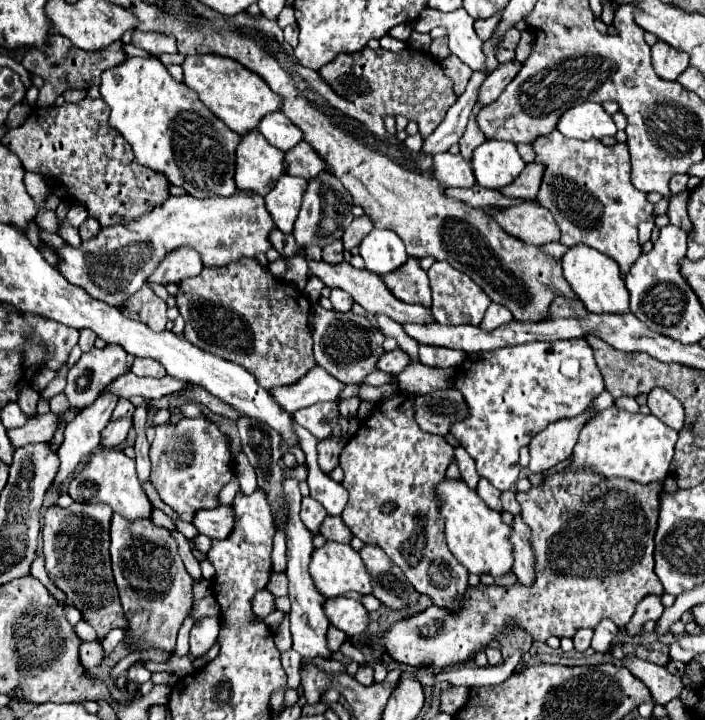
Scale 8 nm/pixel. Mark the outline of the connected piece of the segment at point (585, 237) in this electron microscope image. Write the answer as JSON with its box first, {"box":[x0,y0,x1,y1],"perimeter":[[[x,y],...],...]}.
{"box":[534,130,654,278],"perimeter":[[[558,130],[552,132],[552,136],[538,138],[534,144],[536,150],[536,162],[546,164],[544,180],[538,192],[538,204],[548,208],[562,232],[560,242],[564,246],[574,246],[578,242],[588,244],[602,254],[610,256],[618,262],[622,278],[626,278],[630,266],[636,262],[636,258],[642,254],[642,246],[638,242],[638,224],[642,220],[648,220],[652,216],[654,206],[646,200],[646,194],[636,190],[630,182],[630,156],[626,144],[614,144],[604,146],[600,140],[572,140],[562,136]]]}

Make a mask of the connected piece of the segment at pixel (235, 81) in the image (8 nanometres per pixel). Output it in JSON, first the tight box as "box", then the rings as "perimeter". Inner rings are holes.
{"box":[182,54,280,136],"perimeter":[[[200,54],[200,56],[188,56],[182,64],[184,68],[184,84],[192,90],[196,90],[198,98],[234,132],[240,136],[258,130],[260,120],[270,114],[278,112],[280,108],[280,96],[270,90],[270,86],[248,68],[242,68],[236,60],[212,56],[212,54]]]}

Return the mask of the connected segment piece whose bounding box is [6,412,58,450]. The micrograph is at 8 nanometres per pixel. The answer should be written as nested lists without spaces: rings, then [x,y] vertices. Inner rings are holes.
[[[48,412],[42,416],[36,416],[32,420],[28,420],[24,426],[8,430],[8,440],[12,444],[12,448],[22,448],[28,444],[38,444],[38,442],[50,442],[54,432],[58,428],[58,416]]]

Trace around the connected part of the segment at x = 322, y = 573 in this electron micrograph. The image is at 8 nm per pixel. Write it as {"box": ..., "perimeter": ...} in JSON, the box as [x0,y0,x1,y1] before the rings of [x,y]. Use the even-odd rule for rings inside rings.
{"box":[310,542,372,598],"perimeter":[[[326,542],[312,552],[310,576],[324,596],[334,598],[350,590],[358,594],[372,594],[370,574],[360,554],[350,544]]]}

